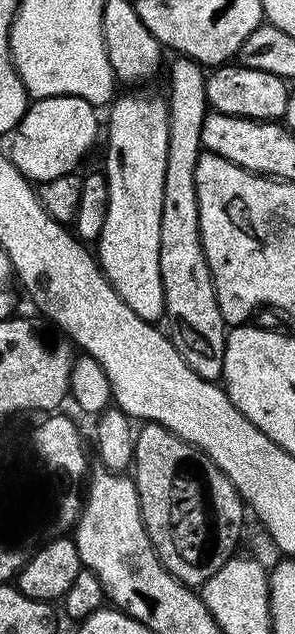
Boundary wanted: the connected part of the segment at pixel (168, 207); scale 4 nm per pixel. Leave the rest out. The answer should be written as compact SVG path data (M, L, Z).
M180 56L169 66L169 139L167 140L167 172L163 175L163 220L159 220L159 276L165 293L165 318L173 321L171 337L179 356L199 376L209 382L217 382L223 372L225 335L227 327L219 312L219 300L215 296L215 284L211 268L205 259L199 228L199 196L195 188L195 164L203 153L203 135L207 130L207 111L210 109L205 87L206 71L197 62Z

